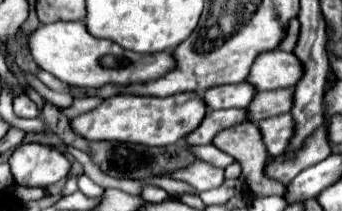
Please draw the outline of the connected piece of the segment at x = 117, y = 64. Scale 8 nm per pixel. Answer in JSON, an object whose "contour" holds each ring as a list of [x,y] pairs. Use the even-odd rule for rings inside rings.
{"contour":[[[53,22],[47,26],[39,26],[31,34],[29,44],[31,44],[31,56],[43,70],[79,88],[99,90],[105,84],[131,86],[141,82],[155,82],[157,78],[163,78],[165,74],[177,68],[175,56],[169,50],[155,54],[131,52],[117,46],[117,42],[91,36],[83,22]]]}

